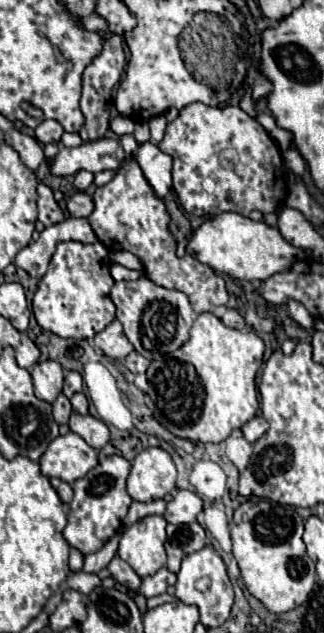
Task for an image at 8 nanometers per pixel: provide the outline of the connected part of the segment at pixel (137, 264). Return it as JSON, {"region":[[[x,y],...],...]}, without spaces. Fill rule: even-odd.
{"region":[[[121,250],[121,252],[109,252],[109,260],[115,262],[115,264],[121,264],[125,268],[143,268],[141,260],[135,254],[125,252],[125,250]]]}

